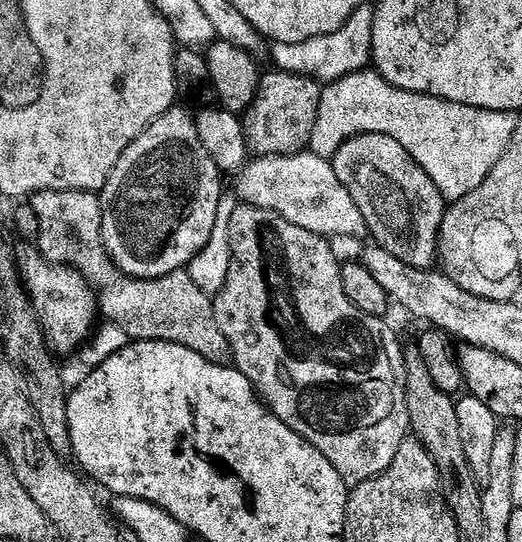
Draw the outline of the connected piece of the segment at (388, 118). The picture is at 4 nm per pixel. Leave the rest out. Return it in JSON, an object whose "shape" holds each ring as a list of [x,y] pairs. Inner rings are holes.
{"shape":[[[365,69],[347,75],[337,83],[327,84],[321,90],[316,120],[312,125],[310,151],[322,159],[331,160],[345,140],[357,135],[384,134],[399,150],[405,151],[414,143],[414,127],[430,127],[430,95],[415,95],[413,91],[399,91],[380,76],[375,69]]]}

